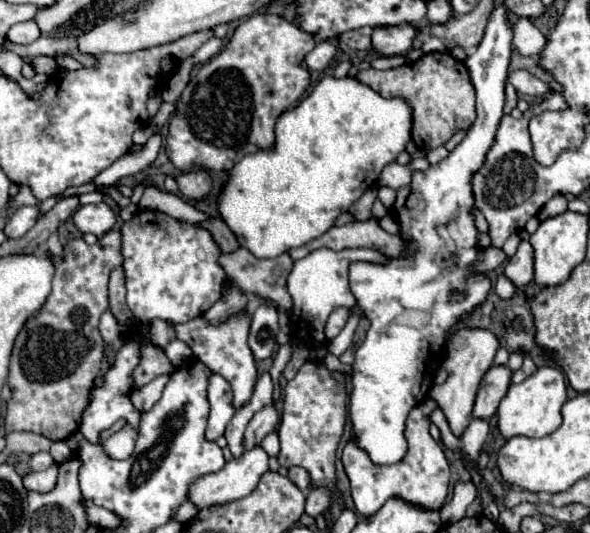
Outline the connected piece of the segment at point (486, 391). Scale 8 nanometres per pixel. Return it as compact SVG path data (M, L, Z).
M491 367L483 381L481 381L481 389L477 393L477 401L475 401L475 409L473 409L473 417L479 419L489 419L491 415L495 415L501 399L507 395L507 389L511 385L511 369L509 367Z

